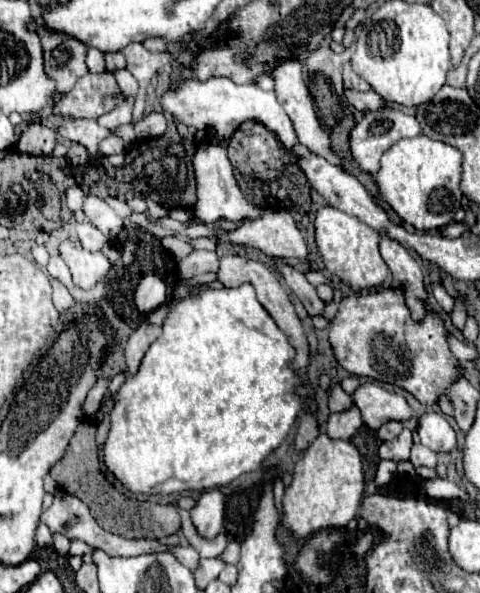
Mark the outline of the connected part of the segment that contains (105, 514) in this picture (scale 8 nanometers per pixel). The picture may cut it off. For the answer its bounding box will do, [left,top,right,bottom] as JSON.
[51,421,181,539]

